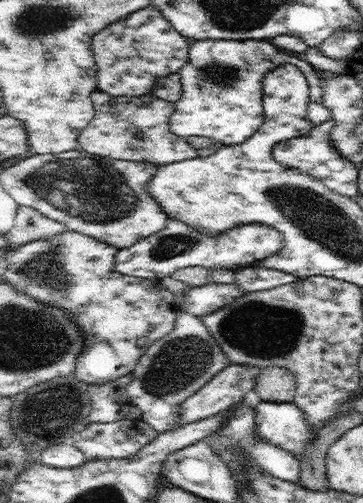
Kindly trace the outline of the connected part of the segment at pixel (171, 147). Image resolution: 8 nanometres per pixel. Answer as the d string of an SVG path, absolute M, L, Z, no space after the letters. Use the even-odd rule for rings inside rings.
M99 87L94 94L98 115L80 137L81 149L99 156L152 163L160 167L199 157L199 149L195 149L187 137L181 137L171 127L177 109L175 103L157 97L155 93L116 97Z

